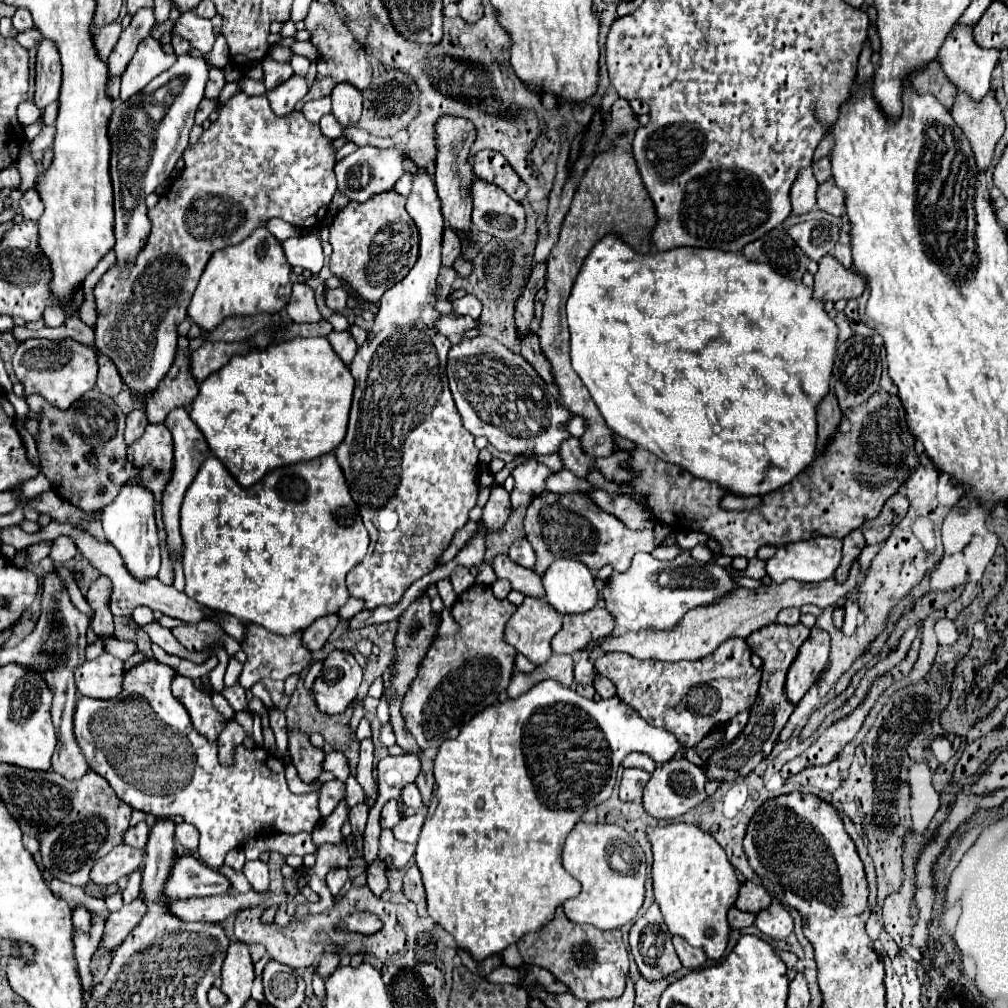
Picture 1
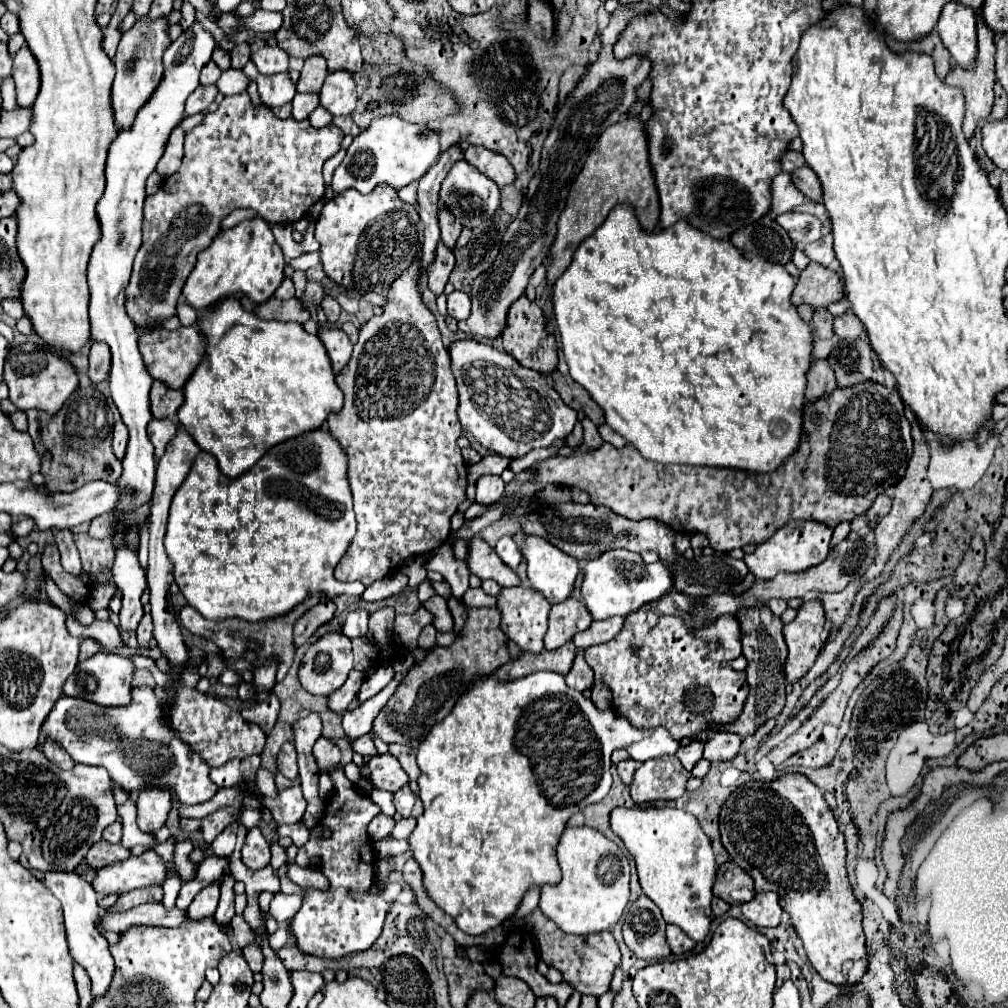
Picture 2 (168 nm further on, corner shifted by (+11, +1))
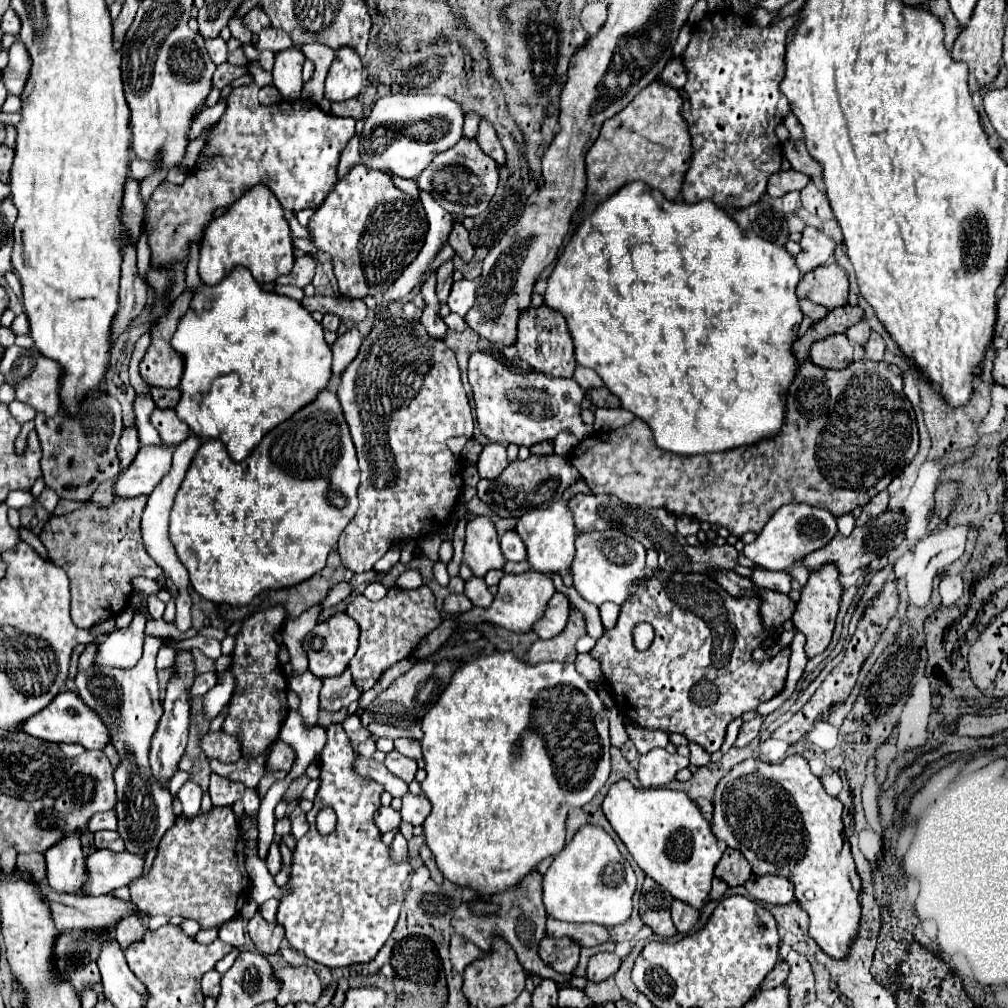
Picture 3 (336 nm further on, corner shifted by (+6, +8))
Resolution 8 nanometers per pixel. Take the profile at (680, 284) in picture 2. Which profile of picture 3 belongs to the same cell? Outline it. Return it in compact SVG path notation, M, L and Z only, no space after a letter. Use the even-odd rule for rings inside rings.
M627 183L603 201L593 215L577 229L577 235L569 241L559 263L555 265L545 291L545 305L557 309L567 319L575 343L577 365L597 371L605 387L621 401L621 407L631 411L637 419L647 423L653 431L655 445L661 451L675 455L701 455L715 451L729 451L735 447L747 447L759 443L761 439L773 439L785 425L785 395L799 371L799 361L793 355L793 341L797 339L795 327L803 319L795 287L801 281L801 273L795 265L795 257L789 255L783 247L759 239L751 231L741 231L737 223L717 209L711 201L699 201L695 205L671 203L659 191L647 187L645 183Z

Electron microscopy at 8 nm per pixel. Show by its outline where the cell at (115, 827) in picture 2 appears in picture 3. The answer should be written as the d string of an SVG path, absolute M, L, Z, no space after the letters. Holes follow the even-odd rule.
M105 811L105 813L99 813L99 815L91 817L89 831L95 833L99 829L113 829L113 831L117 831L117 815L115 815L115 811Z

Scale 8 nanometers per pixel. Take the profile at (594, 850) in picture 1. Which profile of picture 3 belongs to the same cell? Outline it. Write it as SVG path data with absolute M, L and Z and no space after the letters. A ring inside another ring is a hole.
M597 825L581 827L543 875L543 903L547 913L565 923L597 923L607 929L631 915L635 873L619 853L615 841Z

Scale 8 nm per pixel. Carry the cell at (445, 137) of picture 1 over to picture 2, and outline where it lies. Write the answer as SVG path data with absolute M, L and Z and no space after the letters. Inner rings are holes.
M440 208L440 232L442 232L442 242L454 250L456 246L456 240L460 236L460 230L462 230L462 224L450 214L446 212L444 208Z

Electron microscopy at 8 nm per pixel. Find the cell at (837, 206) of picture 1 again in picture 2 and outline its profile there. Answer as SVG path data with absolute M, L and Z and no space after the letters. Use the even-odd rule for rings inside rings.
M800 166L798 170L794 170L792 182L808 200L822 198L822 188L820 188L820 182L818 182L818 176L808 166Z

